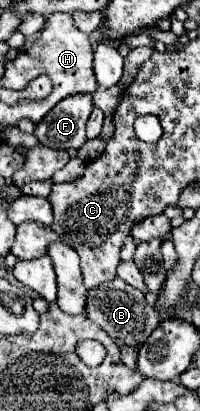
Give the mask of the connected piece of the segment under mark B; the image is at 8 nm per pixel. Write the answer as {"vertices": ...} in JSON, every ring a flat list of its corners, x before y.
{"vertices":[[118,276,114,280,110,280,108,284,100,284,92,290,88,290,88,300,86,300,84,314,86,314,88,320,92,320,104,332,108,332,108,336,118,344,118,348,122,352,122,362,132,370,136,370,136,354,138,354,140,344,160,324,160,316,146,302,144,294,140,290,132,288,130,284,126,284,124,280,120,280]]}

